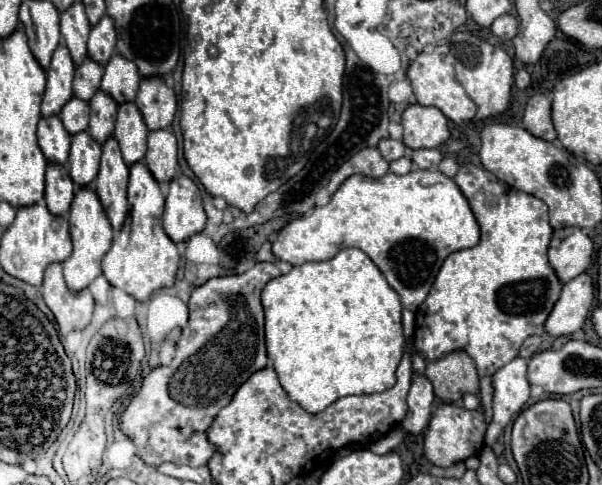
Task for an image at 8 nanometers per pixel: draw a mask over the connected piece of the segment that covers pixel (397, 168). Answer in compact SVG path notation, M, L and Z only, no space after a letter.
M401 157L401 159L397 159L397 161L391 161L391 173L397 173L397 175L409 173L411 167L413 167L413 163L411 163L411 159L407 159L407 157Z

